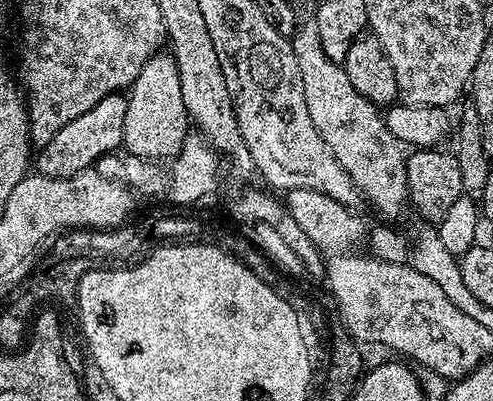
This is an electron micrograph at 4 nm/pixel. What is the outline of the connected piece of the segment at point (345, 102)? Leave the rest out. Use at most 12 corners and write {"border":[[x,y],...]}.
{"border":[[292,33],[312,126],[382,215],[408,204],[406,156],[379,105]]}

